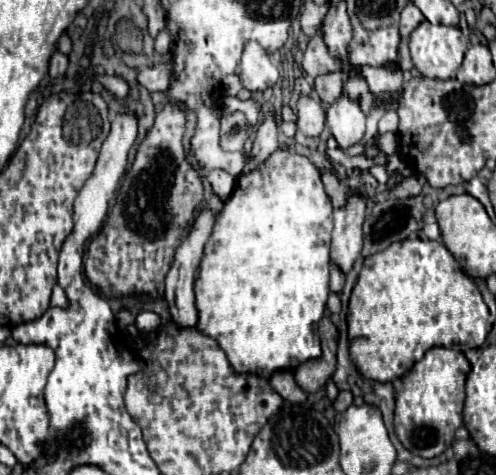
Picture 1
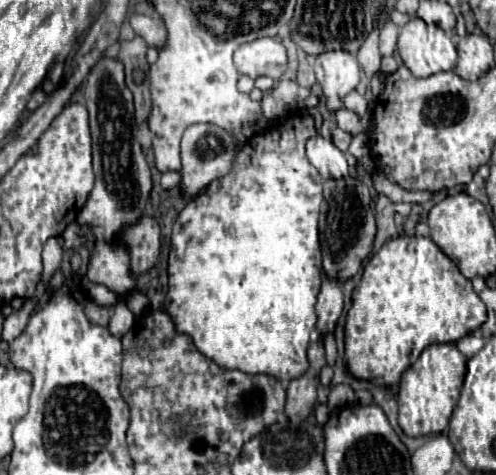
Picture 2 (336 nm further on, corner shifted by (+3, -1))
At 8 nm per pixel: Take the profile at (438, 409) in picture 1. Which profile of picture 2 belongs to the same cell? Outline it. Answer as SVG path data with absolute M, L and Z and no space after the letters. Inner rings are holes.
M453 343L429 345L419 359L403 373L399 389L399 425L409 437L443 433L449 425L449 417L459 399L467 357L459 353Z

